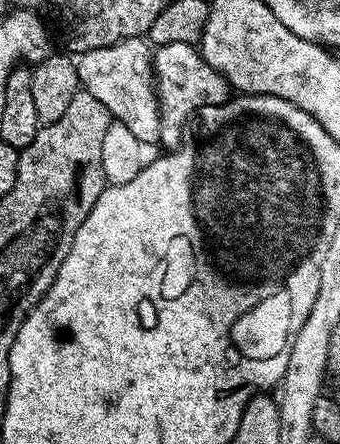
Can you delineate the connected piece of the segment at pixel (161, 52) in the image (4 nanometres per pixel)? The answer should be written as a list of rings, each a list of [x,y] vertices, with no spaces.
[[[166,43],[159,46],[152,54],[152,71],[155,93],[160,107],[159,144],[165,150],[171,151],[180,144],[182,130],[196,110],[228,100],[230,86],[221,73],[214,71],[214,67],[210,67],[210,63],[204,61],[200,56],[199,48],[190,43]]]

